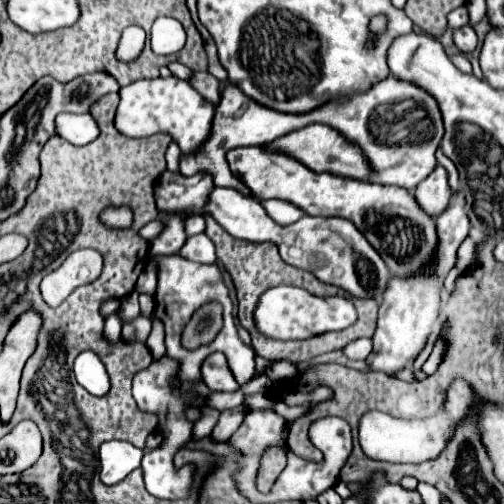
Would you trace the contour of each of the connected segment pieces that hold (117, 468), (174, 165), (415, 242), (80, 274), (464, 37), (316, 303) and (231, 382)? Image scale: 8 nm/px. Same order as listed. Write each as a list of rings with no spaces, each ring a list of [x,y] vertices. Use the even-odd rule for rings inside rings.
[[[110,440],[100,446],[100,480],[104,484],[116,484],[130,472],[140,468],[144,452],[128,442]]]
[[[170,142],[168,150],[166,150],[166,162],[168,162],[168,170],[170,172],[178,172],[178,162],[180,162],[180,148],[176,142]]]
[[[260,146],[230,150],[228,164],[232,174],[238,176],[258,200],[276,198],[298,206],[308,216],[342,216],[354,222],[396,276],[418,272],[436,248],[438,238],[432,218],[424,214],[412,194],[404,188],[346,180],[334,174],[316,174],[292,158],[262,150]]]
[[[90,248],[80,249],[68,255],[64,264],[50,272],[42,284],[42,298],[50,304],[60,304],[74,288],[94,282],[100,276],[103,268],[101,254]],[[76,258],[76,260],[72,260]]]
[[[462,26],[462,28],[454,30],[454,44],[456,44],[456,48],[458,48],[462,54],[474,52],[476,46],[478,46],[478,38],[476,38],[474,28]]]
[[[276,286],[260,296],[260,304],[254,312],[254,320],[260,332],[276,340],[304,340],[324,332],[344,330],[356,322],[356,308],[352,300],[342,296],[314,296],[304,288]]]
[[[220,352],[212,354],[204,362],[202,380],[214,392],[236,392],[236,390],[240,390],[238,382],[234,380],[234,376],[232,376],[232,372],[230,372],[230,368],[226,364],[226,358]]]

